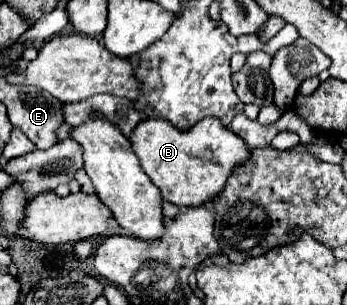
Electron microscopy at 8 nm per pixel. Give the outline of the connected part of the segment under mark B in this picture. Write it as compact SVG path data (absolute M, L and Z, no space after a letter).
M215 117L201 119L189 131L179 131L165 119L143 119L133 131L131 143L143 171L159 187L163 199L177 207L199 207L211 201L223 191L231 171L251 159L247 143Z

